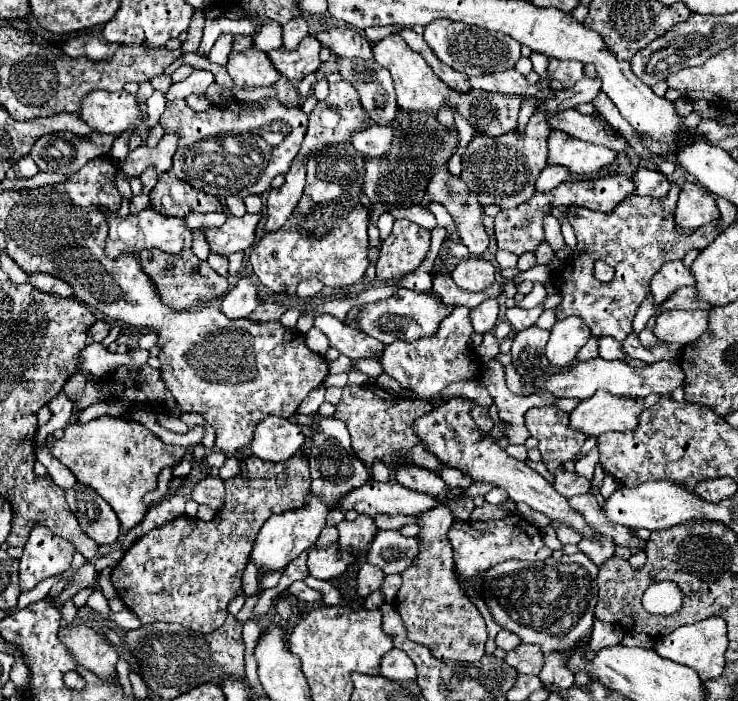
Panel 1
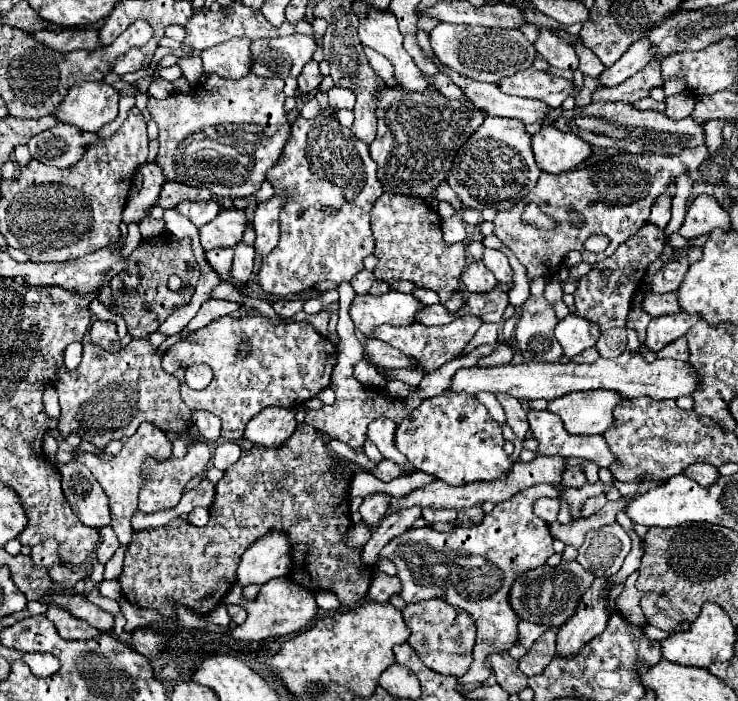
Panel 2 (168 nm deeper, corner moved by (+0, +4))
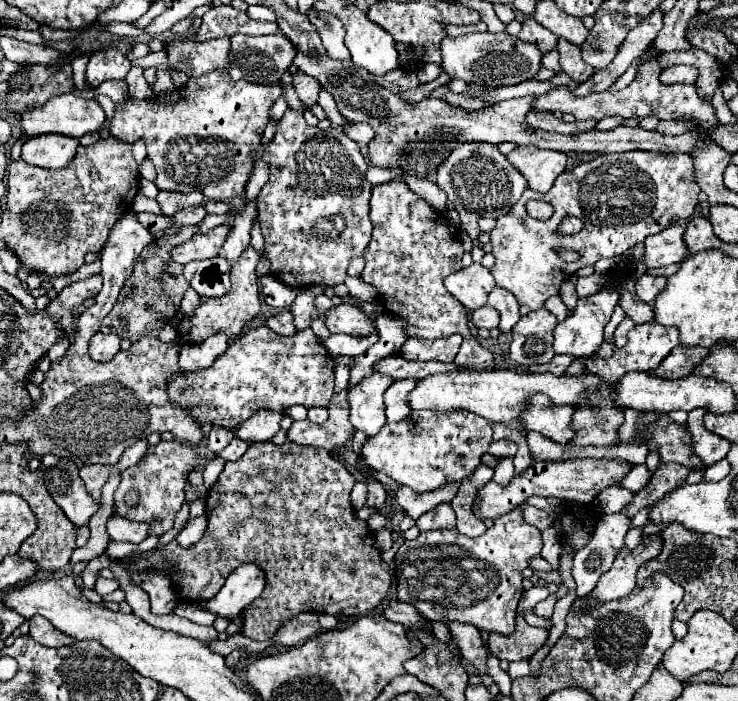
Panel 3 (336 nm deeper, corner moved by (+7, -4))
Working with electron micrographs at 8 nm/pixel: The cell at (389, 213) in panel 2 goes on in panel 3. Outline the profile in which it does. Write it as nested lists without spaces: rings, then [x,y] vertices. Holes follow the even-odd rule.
[[[391,179],[373,187],[369,201],[369,217],[373,221],[373,239],[365,249],[365,269],[361,279],[377,287],[379,303],[389,315],[405,321],[405,335],[415,339],[441,339],[453,333],[463,337],[455,365],[481,371],[493,365],[493,355],[469,331],[467,309],[451,297],[443,287],[447,275],[463,269],[463,247],[459,229],[449,223],[447,215],[429,207],[405,181]]]

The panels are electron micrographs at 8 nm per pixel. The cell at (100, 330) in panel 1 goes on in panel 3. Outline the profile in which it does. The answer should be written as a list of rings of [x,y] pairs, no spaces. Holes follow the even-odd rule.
[[[95,333],[89,343],[89,355],[93,361],[111,361],[119,353],[121,339],[115,335]]]

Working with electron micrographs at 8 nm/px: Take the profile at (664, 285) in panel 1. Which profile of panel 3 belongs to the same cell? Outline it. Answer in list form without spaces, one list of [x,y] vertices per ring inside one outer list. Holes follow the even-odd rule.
[[[643,275],[635,283],[635,293],[641,301],[653,305],[653,299],[665,289],[667,277],[653,277],[653,275]]]

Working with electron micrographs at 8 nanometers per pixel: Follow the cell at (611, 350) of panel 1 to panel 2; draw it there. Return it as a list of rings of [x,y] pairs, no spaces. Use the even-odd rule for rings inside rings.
[[[616,327],[610,331],[604,331],[596,343],[596,349],[600,357],[618,357],[626,347],[626,329]]]

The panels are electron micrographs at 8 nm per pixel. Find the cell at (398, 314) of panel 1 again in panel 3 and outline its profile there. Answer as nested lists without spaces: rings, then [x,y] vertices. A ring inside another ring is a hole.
[[[353,305],[331,307],[325,315],[325,327],[331,333],[347,333],[353,337],[365,337],[375,333],[373,321],[369,321],[369,317]]]

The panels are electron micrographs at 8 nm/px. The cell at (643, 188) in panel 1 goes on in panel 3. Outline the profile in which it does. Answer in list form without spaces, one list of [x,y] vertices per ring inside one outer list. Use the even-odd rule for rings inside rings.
[[[675,223],[665,231],[645,239],[645,257],[647,267],[663,267],[671,263],[681,263],[689,257],[689,249],[683,241],[685,227]]]

